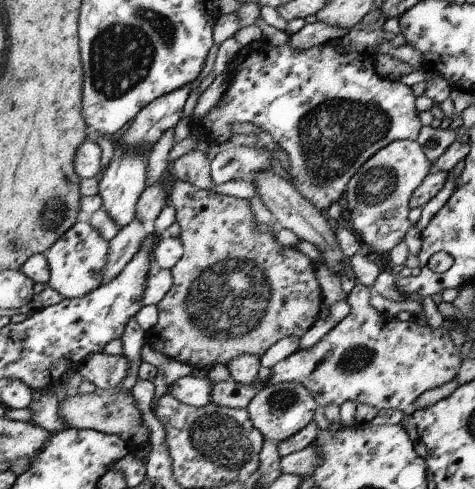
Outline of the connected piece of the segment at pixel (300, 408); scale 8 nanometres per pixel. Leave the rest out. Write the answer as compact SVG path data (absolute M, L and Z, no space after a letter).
M278 383L266 385L257 392L246 409L254 428L262 433L263 439L268 443L277 444L308 426L314 413L318 411L317 408L315 398L312 398L311 392L308 392L302 384Z

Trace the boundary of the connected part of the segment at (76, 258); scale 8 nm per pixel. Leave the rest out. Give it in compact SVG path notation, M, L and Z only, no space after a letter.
M76 222L47 251L43 252L49 264L49 287L63 298L82 298L101 284L101 270L107 261L109 241L94 230L90 223Z

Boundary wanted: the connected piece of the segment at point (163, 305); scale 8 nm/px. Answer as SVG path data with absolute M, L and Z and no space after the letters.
M176 180L170 190L168 190L170 198L174 204L175 222L181 228L179 239L183 244L183 255L176 264L171 268L170 272L173 276L172 286L167 290L167 293L160 299L157 304L158 320L156 324L145 331L145 342L155 351L160 352L169 359L177 360L181 363L188 363L196 369L209 370L212 365L225 364L232 357L237 357L240 353L250 353L256 356L261 356L274 343L287 336L298 337L299 339L313 326L314 322L319 318L321 304L321 288L318 284L314 260L302 254L294 247L280 246L274 239L274 233L271 231L267 234L258 234L254 231L253 212L249 206L248 199L241 199L235 196L221 195L212 189L198 189L186 182Z

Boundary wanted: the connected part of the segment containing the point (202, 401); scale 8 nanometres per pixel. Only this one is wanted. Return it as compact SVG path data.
M190 374L177 378L169 386L169 392L180 402L200 408L210 403L211 382L208 378L201 379Z

